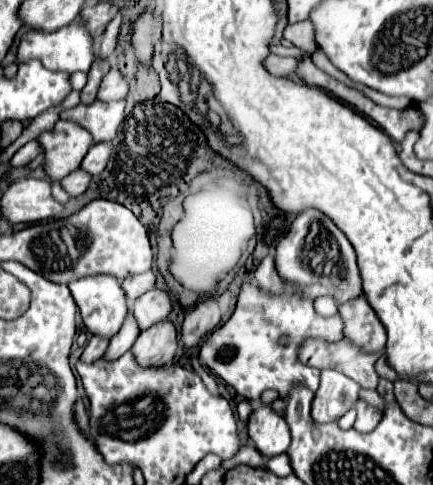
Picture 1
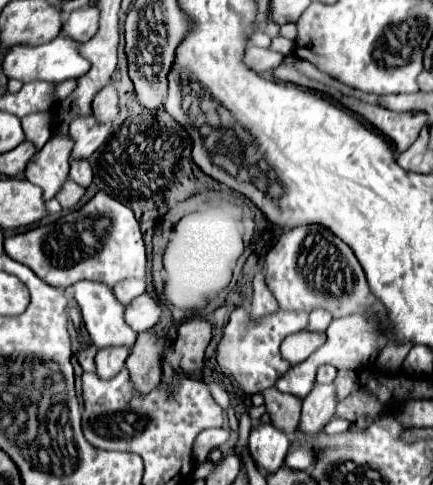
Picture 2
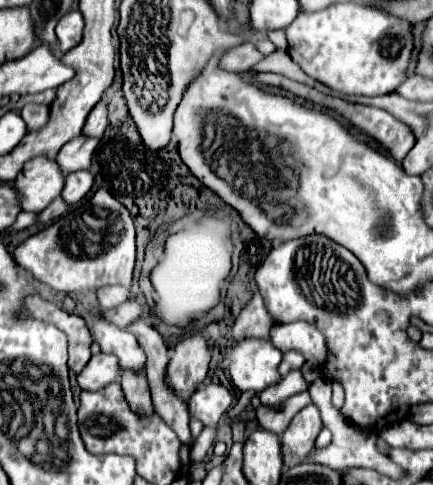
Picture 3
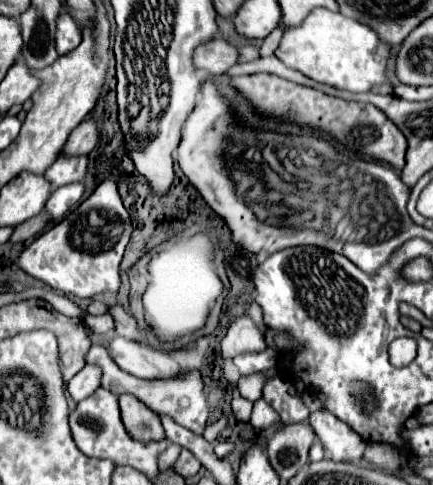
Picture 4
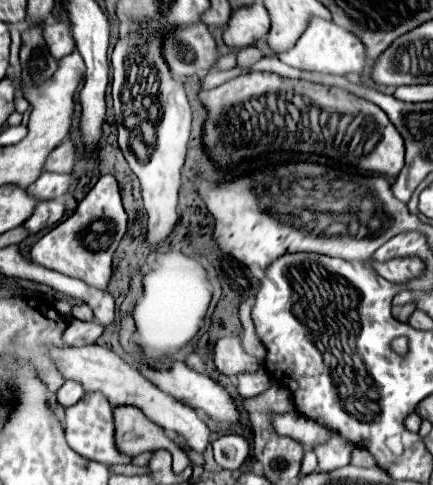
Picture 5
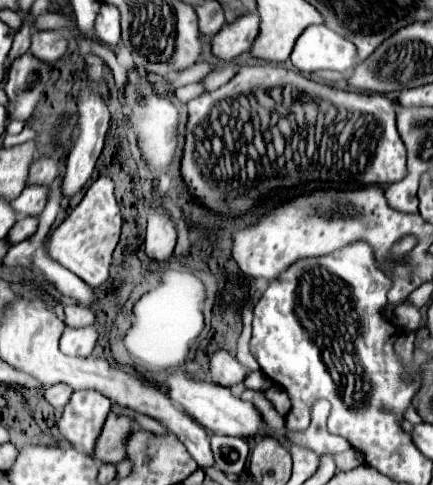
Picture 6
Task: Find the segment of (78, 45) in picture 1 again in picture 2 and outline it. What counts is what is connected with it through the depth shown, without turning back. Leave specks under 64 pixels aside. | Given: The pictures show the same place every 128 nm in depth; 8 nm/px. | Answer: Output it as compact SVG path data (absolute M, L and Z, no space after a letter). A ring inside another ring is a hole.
M58 34L54 40L40 44L40 46L14 46L2 64L2 70L6 74L6 78L14 78L20 80L22 84L28 84L32 80L50 80L50 82L64 82L70 80L74 76L82 76L86 74L86 70L90 70L88 60L84 60L78 52L78 44L74 40L70 40L64 34Z

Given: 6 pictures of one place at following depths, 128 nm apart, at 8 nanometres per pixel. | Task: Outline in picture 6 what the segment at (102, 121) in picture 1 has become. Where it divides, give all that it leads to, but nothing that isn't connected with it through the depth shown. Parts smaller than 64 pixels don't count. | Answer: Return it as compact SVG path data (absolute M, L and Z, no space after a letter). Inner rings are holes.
M28 186L16 200L12 200L12 208L18 216L38 216L46 206L46 198L48 186Z

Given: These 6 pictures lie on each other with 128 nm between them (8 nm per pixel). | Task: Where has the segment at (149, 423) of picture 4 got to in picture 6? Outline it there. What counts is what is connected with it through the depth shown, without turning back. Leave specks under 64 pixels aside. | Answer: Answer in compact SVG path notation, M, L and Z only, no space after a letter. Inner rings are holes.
M114 412L108 414L104 428L96 442L96 452L92 452L94 460L100 460L104 464L118 464L126 458L124 442L128 434L132 432L132 420L126 416L118 416Z

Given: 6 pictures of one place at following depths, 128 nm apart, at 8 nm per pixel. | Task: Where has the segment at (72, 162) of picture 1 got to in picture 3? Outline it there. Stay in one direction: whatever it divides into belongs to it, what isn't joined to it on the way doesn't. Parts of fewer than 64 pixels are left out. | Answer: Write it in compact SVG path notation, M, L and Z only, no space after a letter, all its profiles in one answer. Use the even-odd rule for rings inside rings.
M34 158L24 164L20 176L14 180L20 192L20 208L24 212L42 212L64 188L62 170L54 160Z

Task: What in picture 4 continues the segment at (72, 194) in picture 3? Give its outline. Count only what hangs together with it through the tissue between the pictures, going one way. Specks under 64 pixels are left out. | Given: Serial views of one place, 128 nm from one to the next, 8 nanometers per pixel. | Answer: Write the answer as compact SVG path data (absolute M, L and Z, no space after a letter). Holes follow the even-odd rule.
M74 182L74 184L66 184L62 188L56 188L50 194L50 198L44 206L44 212L48 212L52 222L62 220L66 216L66 212L80 200L82 194L84 194L84 184L82 182Z

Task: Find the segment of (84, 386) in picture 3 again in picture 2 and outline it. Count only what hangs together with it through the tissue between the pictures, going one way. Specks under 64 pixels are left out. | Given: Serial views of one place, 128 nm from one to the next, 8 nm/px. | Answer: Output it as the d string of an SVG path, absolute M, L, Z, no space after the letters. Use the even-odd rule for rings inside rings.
M104 348L96 352L94 364L96 364L96 374L102 380L110 380L112 376L116 376L122 368L124 362L128 358L128 348Z

